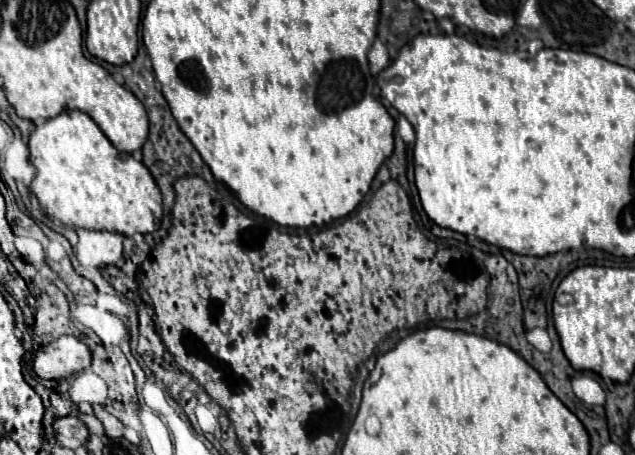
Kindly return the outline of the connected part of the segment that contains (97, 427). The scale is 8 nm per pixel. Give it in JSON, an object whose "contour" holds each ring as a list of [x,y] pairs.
{"contour":[[[79,414],[79,418],[87,424],[87,428],[93,432],[93,434],[97,434],[97,436],[105,436],[105,428],[103,428],[103,424],[95,418],[95,416],[87,416],[87,414]]]}

